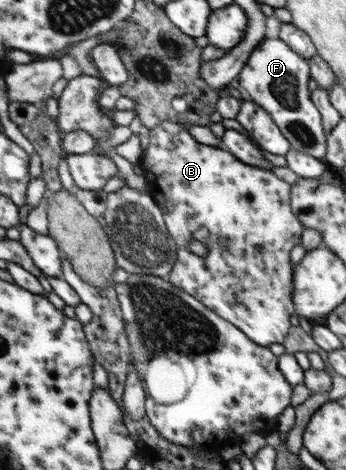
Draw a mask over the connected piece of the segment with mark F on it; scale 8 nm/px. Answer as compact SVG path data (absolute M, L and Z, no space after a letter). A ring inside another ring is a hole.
M263 39L261 44L252 50L239 77L239 83L245 88L249 99L264 108L272 116L272 120L280 125L283 135L291 142L291 150L324 159L326 134L323 122L320 122L321 113L318 112L317 106L312 104L314 100L310 100L310 70L308 62L302 56L282 40Z

